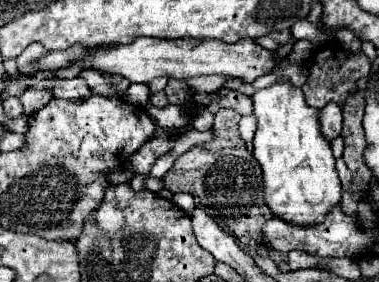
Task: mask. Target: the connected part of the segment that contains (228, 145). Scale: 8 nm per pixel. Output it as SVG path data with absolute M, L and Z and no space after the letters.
M226 108L216 112L216 120L212 130L216 132L216 140L208 144L198 144L176 158L174 168L164 176L166 188L172 192L190 192L198 206L208 210L210 216L228 226L228 230L236 236L236 240L244 248L260 248L264 244L262 226L270 218L274 218L272 210L264 202L264 182L258 160L246 150L246 144L238 136L238 120L236 112Z

